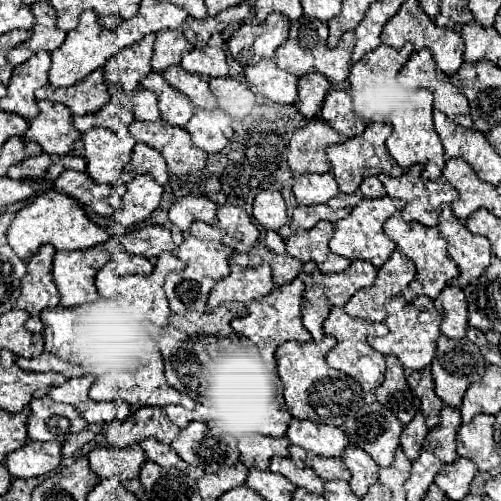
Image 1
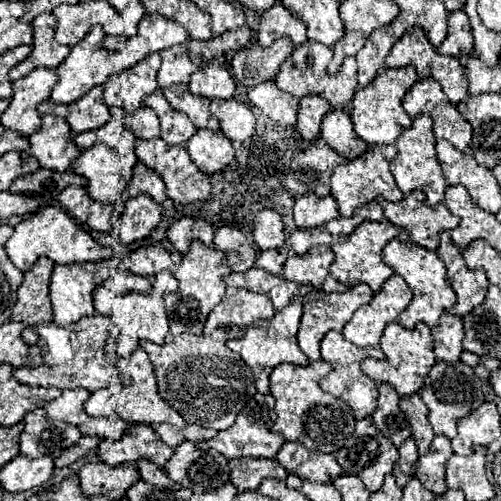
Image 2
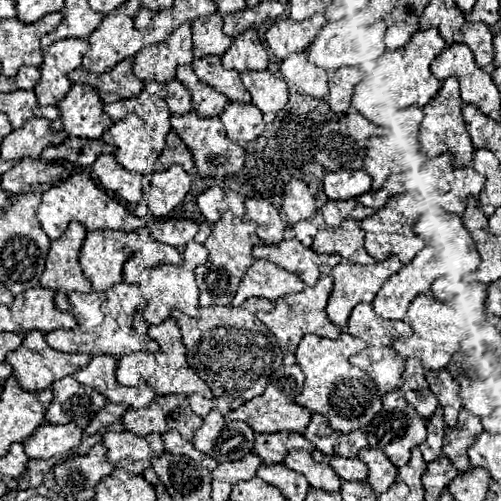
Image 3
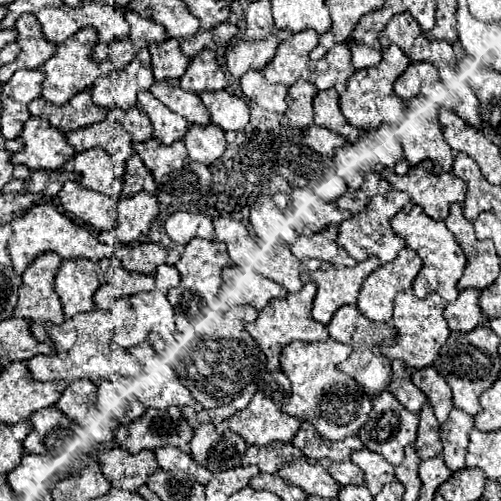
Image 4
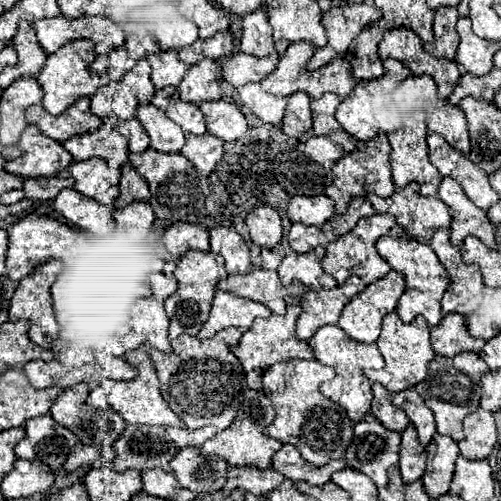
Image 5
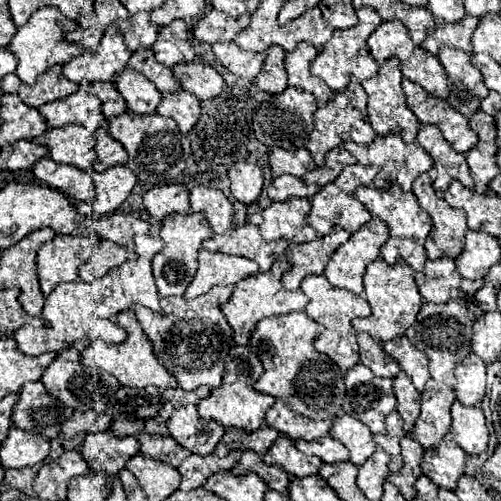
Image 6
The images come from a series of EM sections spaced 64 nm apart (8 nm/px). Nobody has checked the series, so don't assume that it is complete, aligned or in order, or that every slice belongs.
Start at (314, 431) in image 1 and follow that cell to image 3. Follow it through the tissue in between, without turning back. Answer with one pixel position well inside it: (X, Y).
(326, 441)

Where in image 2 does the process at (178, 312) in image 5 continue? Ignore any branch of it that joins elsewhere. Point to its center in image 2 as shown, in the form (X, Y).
(202, 274)

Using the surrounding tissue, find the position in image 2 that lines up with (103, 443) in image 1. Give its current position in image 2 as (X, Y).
(93, 457)

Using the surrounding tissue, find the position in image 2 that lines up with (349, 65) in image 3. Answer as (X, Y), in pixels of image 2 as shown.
(314, 95)

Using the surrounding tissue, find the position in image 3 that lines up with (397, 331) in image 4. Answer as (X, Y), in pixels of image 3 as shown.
(413, 332)

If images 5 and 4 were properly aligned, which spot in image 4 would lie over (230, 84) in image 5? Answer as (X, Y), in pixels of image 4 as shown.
(232, 76)

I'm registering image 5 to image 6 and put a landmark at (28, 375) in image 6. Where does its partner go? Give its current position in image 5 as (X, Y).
(37, 410)

